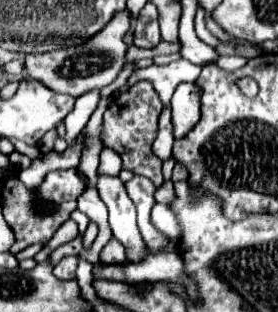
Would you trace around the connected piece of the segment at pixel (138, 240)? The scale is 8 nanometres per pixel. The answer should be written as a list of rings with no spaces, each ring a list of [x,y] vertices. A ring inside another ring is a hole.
[[[97,176],[97,192],[105,206],[109,208],[109,224],[113,230],[113,236],[125,246],[127,256],[131,262],[139,262],[147,256],[145,242],[137,228],[137,214],[135,204],[131,198],[127,198],[127,192],[123,190],[123,182],[119,176]]]

